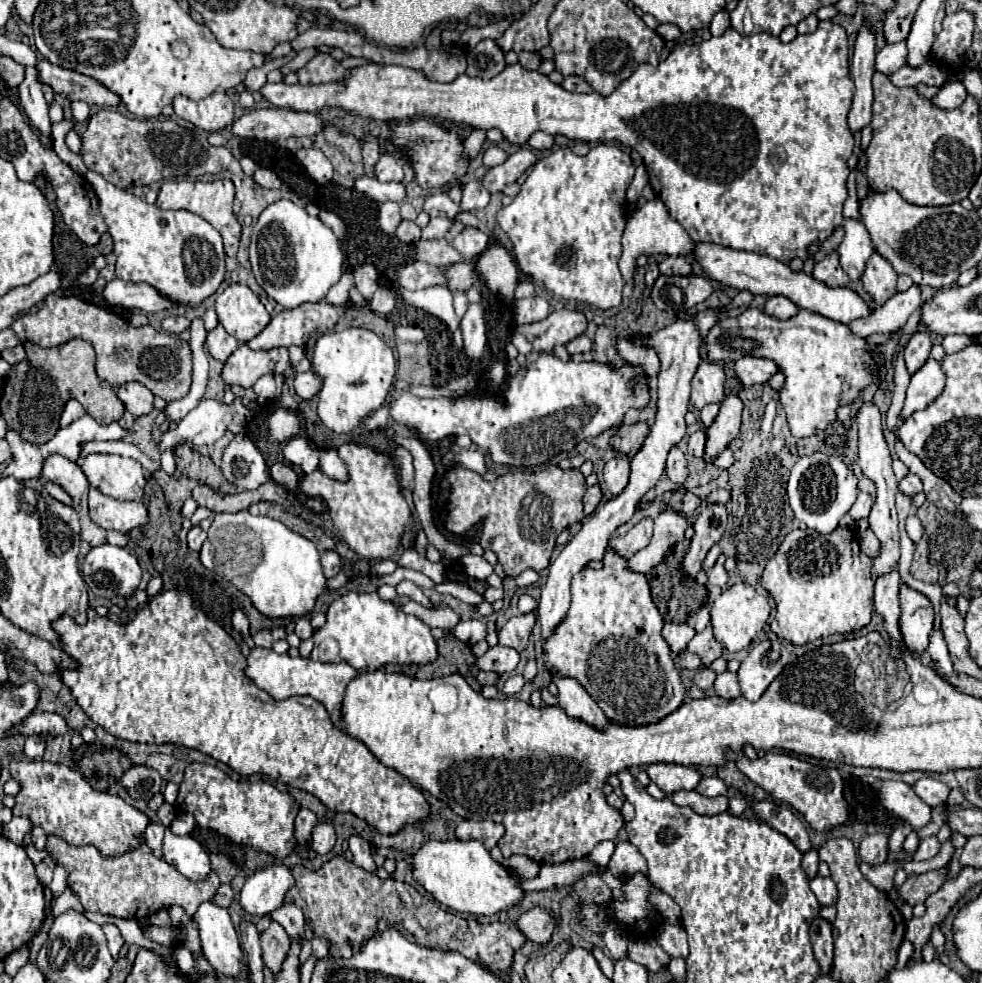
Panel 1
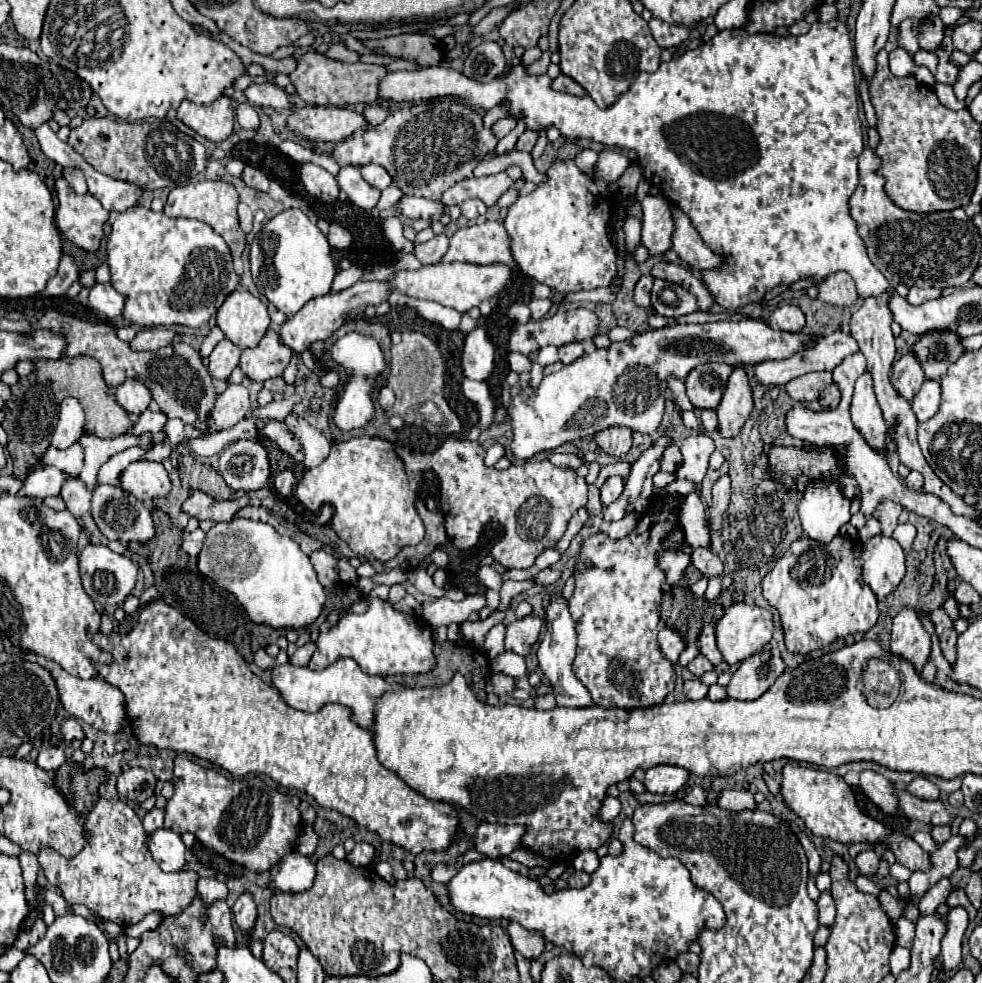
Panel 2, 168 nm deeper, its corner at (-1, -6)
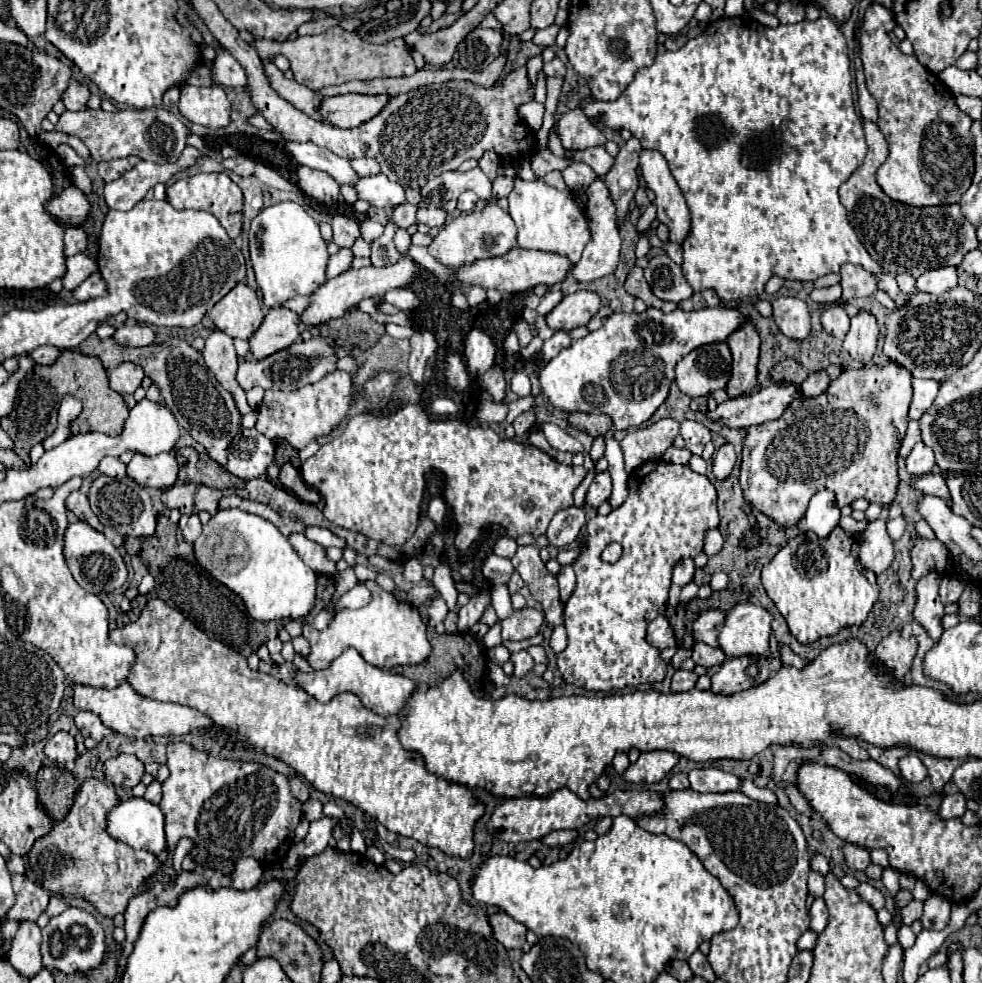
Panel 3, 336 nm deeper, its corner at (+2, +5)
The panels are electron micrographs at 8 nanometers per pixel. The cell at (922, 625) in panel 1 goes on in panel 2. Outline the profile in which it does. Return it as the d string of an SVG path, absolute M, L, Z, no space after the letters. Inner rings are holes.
M904 607L894 617L890 649L892 653L908 659L918 671L922 671L926 665L930 655L930 635L922 625L920 615L912 607Z

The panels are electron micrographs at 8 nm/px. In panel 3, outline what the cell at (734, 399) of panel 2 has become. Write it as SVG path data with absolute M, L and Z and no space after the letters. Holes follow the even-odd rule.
M747 318L735 332L729 334L727 344L733 352L733 376L727 384L731 398L749 394L757 384L757 362L759 362L759 332L751 318Z

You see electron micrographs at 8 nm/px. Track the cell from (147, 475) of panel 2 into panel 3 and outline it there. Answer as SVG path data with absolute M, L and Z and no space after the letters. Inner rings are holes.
M171 452L159 454L155 458L147 458L143 454L135 454L127 464L127 474L139 484L149 488L169 488L175 484L179 472L179 464Z

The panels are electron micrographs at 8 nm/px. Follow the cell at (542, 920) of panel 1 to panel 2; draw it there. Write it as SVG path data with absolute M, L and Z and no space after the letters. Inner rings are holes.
M512 921L508 925L508 935L514 949L526 959L536 959L544 951L544 937L538 931L528 931L520 923Z

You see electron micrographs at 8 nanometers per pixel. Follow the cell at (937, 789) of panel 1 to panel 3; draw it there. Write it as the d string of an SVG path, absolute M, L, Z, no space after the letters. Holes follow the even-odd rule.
M917 754L903 756L899 760L899 768L901 768L901 776L909 782L921 782L921 780L927 778L927 768Z

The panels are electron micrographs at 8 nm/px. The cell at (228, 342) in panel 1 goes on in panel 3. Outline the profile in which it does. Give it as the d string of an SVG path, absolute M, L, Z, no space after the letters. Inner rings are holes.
M213 330L207 340L205 340L205 348L203 348L203 360L207 364L207 368L215 374L217 382L229 390L235 398L235 404L239 408L241 414L249 414L253 408L247 404L245 398L245 390L239 386L239 382L235 380L235 372L237 372L237 354L235 354L235 346L233 346L233 338L229 338L227 334L223 334L221 330Z

